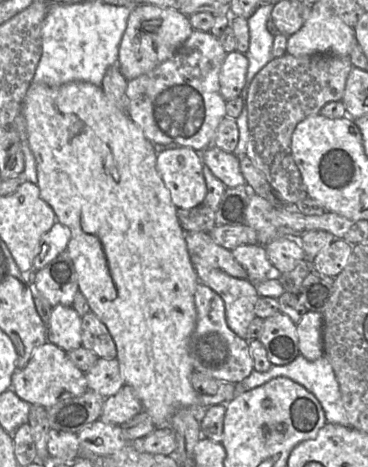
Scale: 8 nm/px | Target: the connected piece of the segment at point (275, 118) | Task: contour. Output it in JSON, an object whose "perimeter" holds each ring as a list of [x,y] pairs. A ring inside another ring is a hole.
{"perimeter":[[[285,53],[268,62],[250,83],[247,97],[249,139],[246,156],[264,174],[271,187],[287,204],[296,204],[308,197],[301,173],[292,157],[292,134],[299,122],[319,114],[327,103],[342,101],[347,77],[352,68],[349,56],[338,57],[328,54],[293,56]]]}

